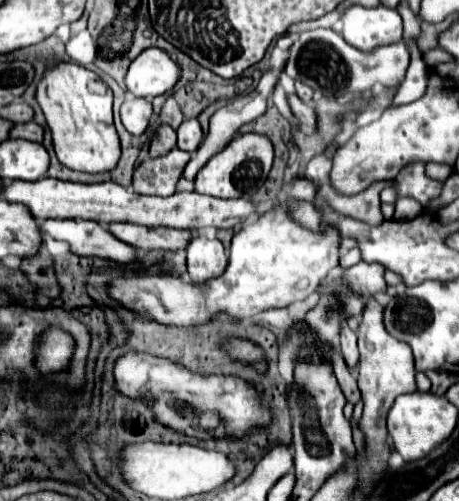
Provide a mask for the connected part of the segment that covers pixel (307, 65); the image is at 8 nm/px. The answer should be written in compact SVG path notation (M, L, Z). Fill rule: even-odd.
M316 29L300 33L300 39L292 45L286 73L302 81L304 85L320 91L328 97L342 97L342 95L366 95L372 91L376 83L382 87L400 87L410 63L410 55L406 45L400 41L396 45L378 47L372 53L364 53L344 41L342 35L334 33L332 29Z

